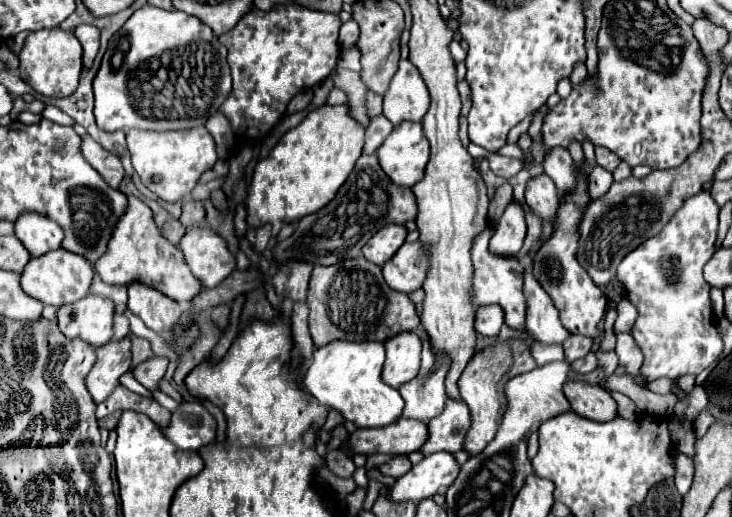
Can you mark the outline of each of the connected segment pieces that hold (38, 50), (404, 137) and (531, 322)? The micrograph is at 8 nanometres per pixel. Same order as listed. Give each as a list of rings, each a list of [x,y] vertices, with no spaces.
[[[56,27],[28,35],[24,49],[20,53],[18,73],[36,93],[46,97],[68,97],[72,95],[72,91],[76,91],[80,71],[82,71],[82,47],[72,31]]]
[[[408,121],[394,127],[376,153],[384,173],[396,185],[412,187],[424,175],[430,147],[422,133],[422,125]]]
[[[532,267],[524,277],[524,295],[528,299],[528,317],[526,317],[528,333],[540,343],[560,345],[570,333],[562,327],[552,297],[540,287],[540,283],[536,283]]]

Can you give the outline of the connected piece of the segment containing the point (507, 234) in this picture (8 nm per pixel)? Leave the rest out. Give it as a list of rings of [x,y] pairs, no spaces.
[[[512,201],[500,223],[494,227],[494,235],[490,239],[490,253],[498,257],[516,257],[526,237],[526,223],[524,223],[524,211],[522,207]]]

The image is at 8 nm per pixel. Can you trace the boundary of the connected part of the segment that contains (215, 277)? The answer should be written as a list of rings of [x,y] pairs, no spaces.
[[[210,227],[190,229],[178,245],[192,273],[204,287],[216,287],[236,269],[236,255]]]

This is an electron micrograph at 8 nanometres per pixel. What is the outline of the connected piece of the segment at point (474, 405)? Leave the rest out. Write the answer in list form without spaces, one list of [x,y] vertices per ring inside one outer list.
[[[510,339],[504,343],[494,343],[488,349],[484,349],[482,353],[476,353],[476,357],[468,363],[468,367],[464,369],[464,373],[458,381],[458,387],[460,387],[462,399],[468,405],[470,415],[472,415],[472,423],[470,423],[470,429],[468,429],[464,447],[462,447],[470,457],[478,455],[494,439],[500,419],[506,411],[504,383],[500,383],[500,381],[508,381],[520,373],[532,371],[534,367],[536,367],[536,363],[534,363],[524,339]]]

